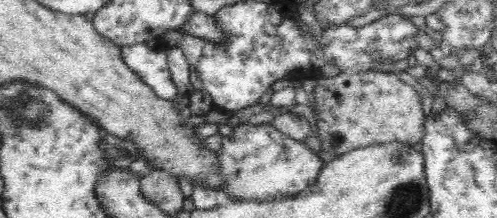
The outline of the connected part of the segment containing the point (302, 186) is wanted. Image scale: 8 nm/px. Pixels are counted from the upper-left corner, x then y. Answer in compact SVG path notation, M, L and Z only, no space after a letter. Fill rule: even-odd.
M249 122L234 126L229 135L223 136L222 145L217 150L219 172L223 177L223 192L233 201L270 201L286 199L304 191L312 185L322 166L323 160L302 141L296 141L284 135L270 124L250 124Z

